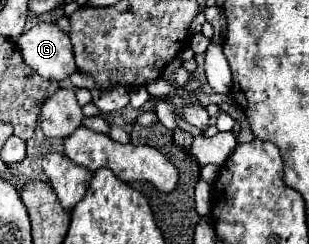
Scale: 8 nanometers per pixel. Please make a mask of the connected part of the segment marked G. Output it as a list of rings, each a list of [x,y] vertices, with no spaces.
[[[41,23],[17,39],[25,63],[49,81],[63,81],[76,71],[71,39],[55,23]]]

